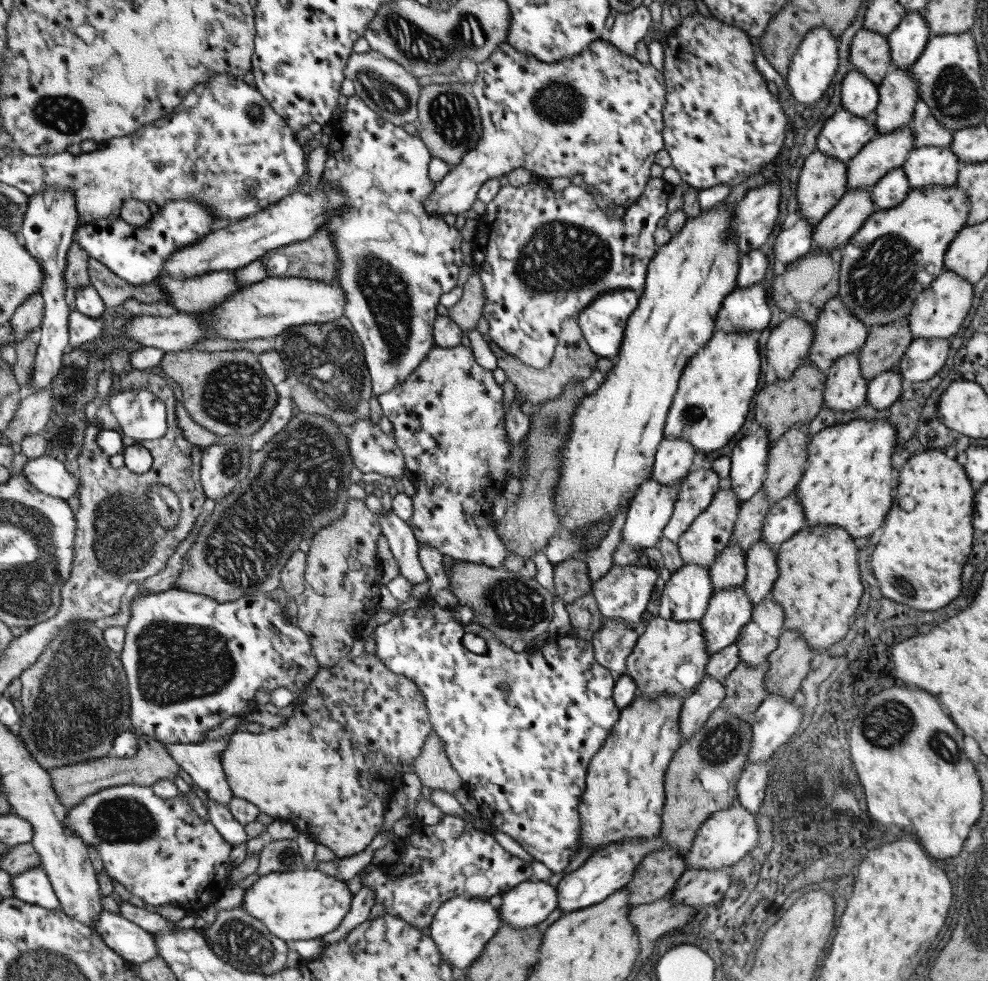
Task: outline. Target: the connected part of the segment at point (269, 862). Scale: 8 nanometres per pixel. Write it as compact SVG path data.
M295 839L265 843L257 854L257 864L256 873L259 877L270 872L293 872L303 869Z

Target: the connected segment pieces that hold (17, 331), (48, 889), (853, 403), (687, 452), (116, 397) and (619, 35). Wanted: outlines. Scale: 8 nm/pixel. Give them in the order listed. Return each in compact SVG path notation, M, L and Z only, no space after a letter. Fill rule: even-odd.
M35 291L21 304L18 304L13 311L8 321L11 323L14 342L24 337L27 333L37 332L42 319L43 303L41 297L40 293Z
M42 867L17 873L10 880L12 880L10 888L12 888L13 897L43 908L56 909L58 907L59 902Z
M857 351L835 360L824 372L823 405L837 412L849 412L863 405L868 381L860 374Z
M663 436L654 454L650 478L659 484L680 484L689 472L694 452L680 436Z
M121 388L111 394L107 402L117 424L123 428L125 437L141 442L163 436L166 408L148 389Z
M639 5L629 13L617 13L611 29L606 30L603 37L618 48L619 52L632 56L635 44L646 35L649 26L649 9Z

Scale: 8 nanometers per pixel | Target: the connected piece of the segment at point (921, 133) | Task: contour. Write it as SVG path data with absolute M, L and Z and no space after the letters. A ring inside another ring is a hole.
M917 101L913 108L913 116L908 126L912 128L915 147L947 147L952 140L952 133L943 128L936 118L931 116L929 107L925 103Z

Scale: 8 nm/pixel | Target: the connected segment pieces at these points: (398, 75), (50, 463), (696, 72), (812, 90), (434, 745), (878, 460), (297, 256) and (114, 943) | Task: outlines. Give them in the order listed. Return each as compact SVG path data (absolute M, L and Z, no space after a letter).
M371 50L361 54L351 51L343 67L343 77L351 82L355 95L384 120L397 127L417 121L416 106L421 89L417 77L407 73L400 64Z
M46 454L39 458L28 459L22 467L22 475L33 488L63 500L78 496L73 482L74 474L67 473L61 461Z
M697 12L680 17L680 23L662 39L667 44L661 70L665 88L662 140L670 165L677 170L683 184L693 188L708 189L719 184L735 187L776 158L787 124L785 105L768 92L765 78L753 65L753 38L740 28L717 20L711 13L703 17Z
M824 25L812 28L803 35L802 42L796 46L789 64L790 94L795 101L811 106L823 96L823 92L831 83L837 68L837 47L837 36L833 36L832 32L829 32L829 29Z
M433 730L428 734L412 765L420 783L430 789L454 796L455 790L461 788L461 779L448 761L443 741Z
M862 418L831 424L812 435L806 446L803 474L793 490L806 526L837 526L853 539L877 530L891 506L891 486L895 486L889 464L894 438L888 420Z
M325 229L315 231L308 239L265 252L260 256L266 276L273 276L273 254L281 254L287 260L283 277L309 278L325 283L335 280L338 258L331 235Z
M102 910L94 929L104 943L130 964L145 962L156 955L151 933L117 913Z

